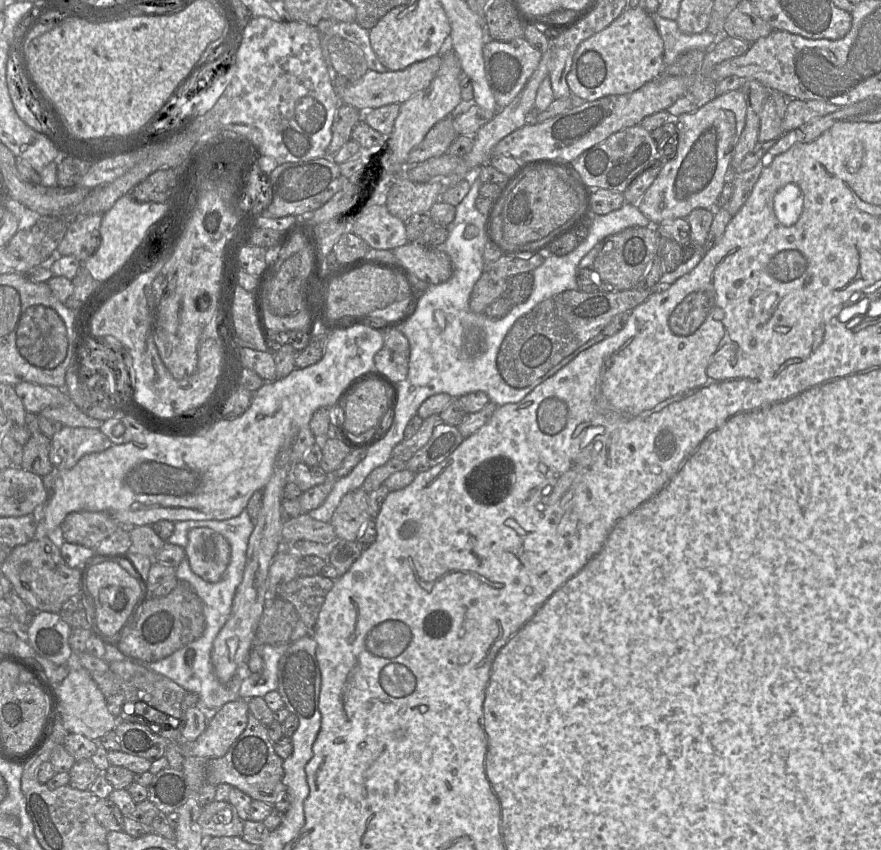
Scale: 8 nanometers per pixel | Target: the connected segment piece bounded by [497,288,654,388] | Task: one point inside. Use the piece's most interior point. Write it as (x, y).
(552, 330)

